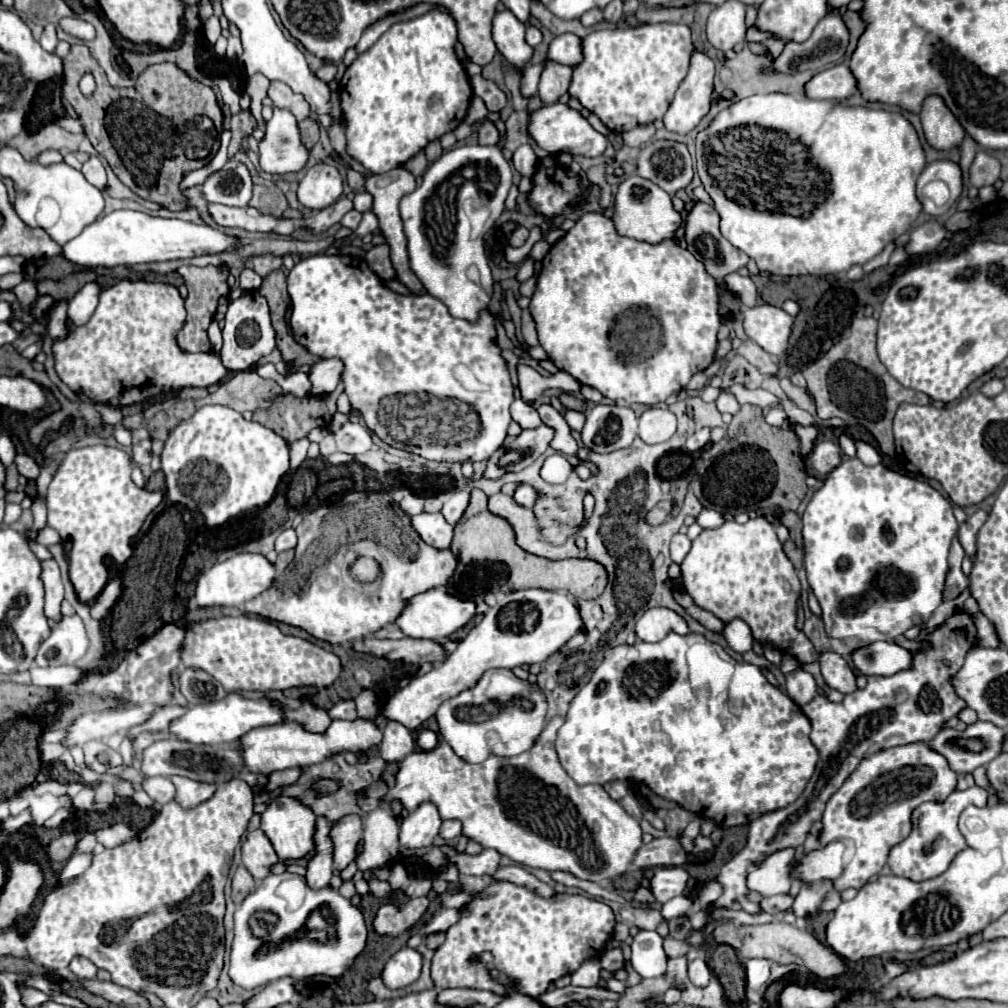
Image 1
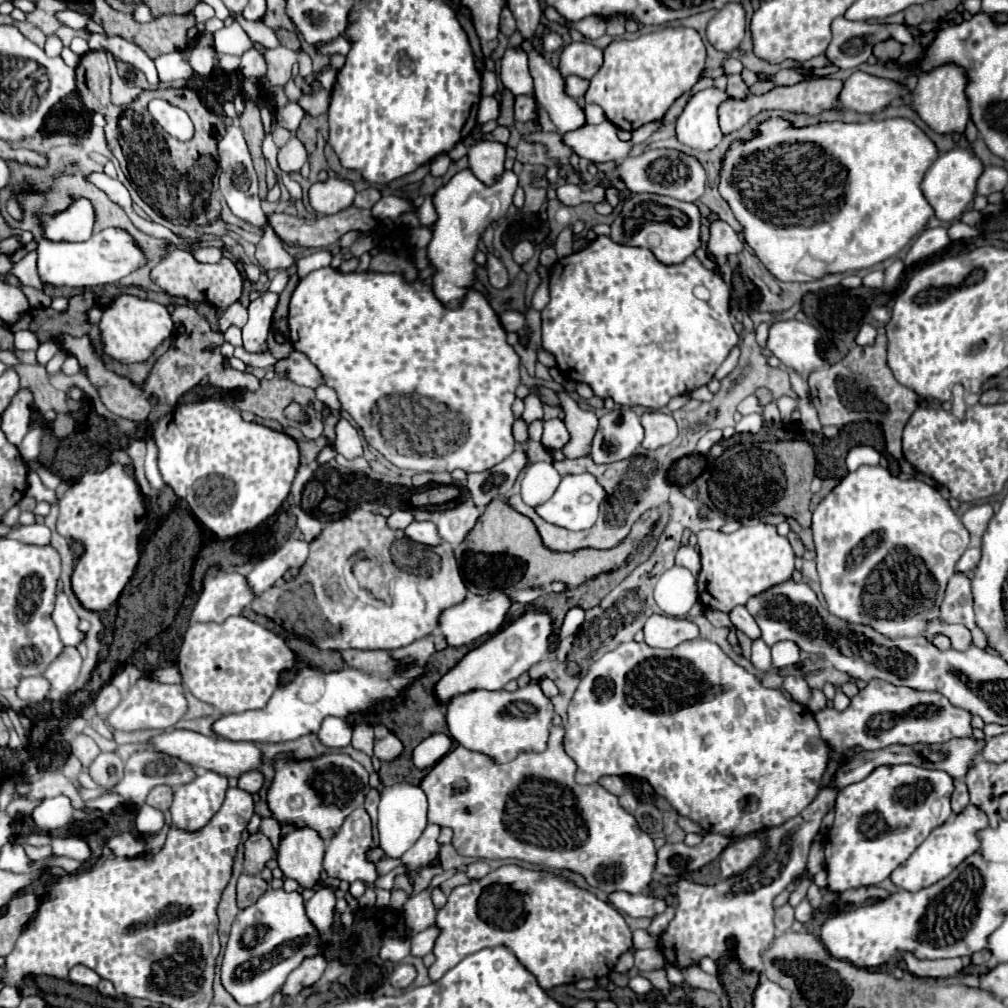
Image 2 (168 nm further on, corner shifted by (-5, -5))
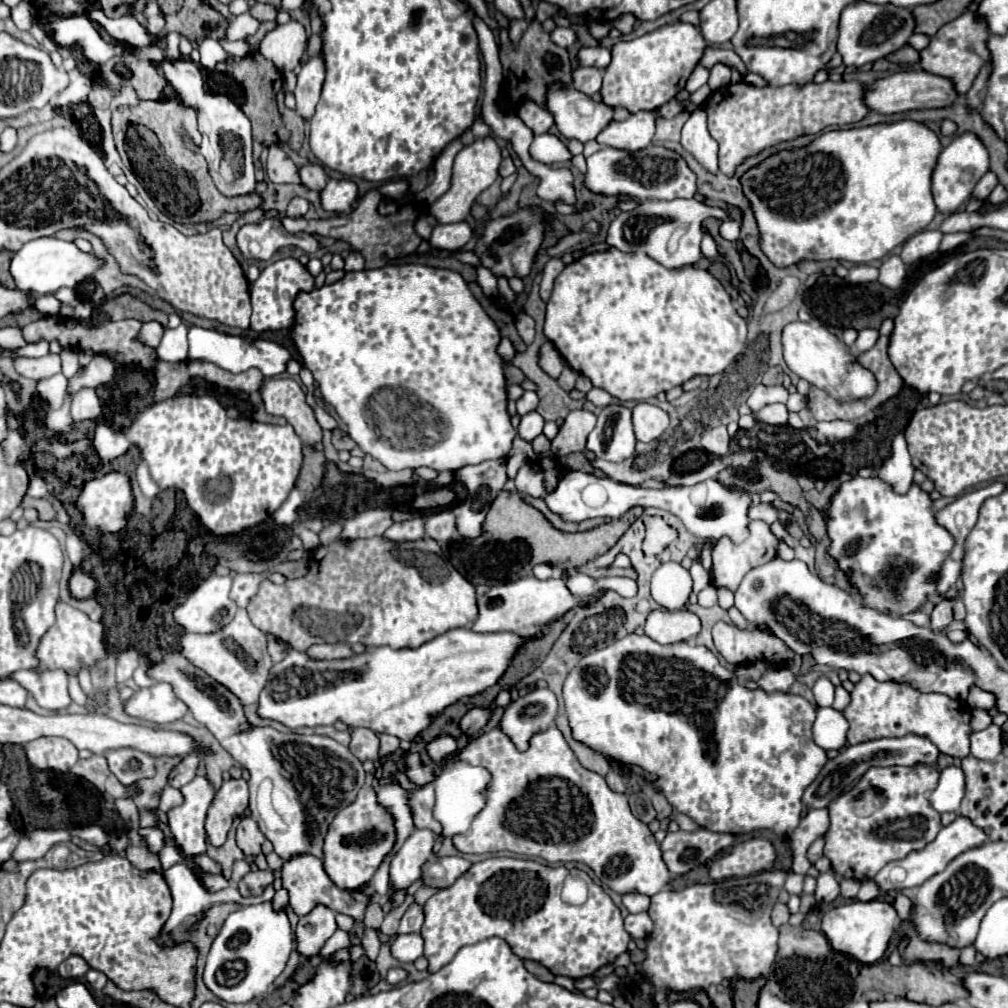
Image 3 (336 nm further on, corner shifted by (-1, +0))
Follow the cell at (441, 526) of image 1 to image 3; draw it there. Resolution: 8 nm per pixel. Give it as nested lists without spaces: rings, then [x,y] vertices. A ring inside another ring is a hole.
[[[414,515],[408,521],[394,523],[390,529],[386,529],[384,537],[390,541],[416,541],[422,539],[424,533],[424,519],[420,515]]]

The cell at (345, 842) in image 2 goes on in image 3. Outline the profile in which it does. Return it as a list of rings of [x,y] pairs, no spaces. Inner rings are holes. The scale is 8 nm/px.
[[[362,787],[356,801],[342,809],[330,823],[328,835],[324,839],[324,871],[340,889],[354,891],[374,875],[382,859],[390,853],[394,839],[396,833],[392,817],[376,803],[374,789]]]

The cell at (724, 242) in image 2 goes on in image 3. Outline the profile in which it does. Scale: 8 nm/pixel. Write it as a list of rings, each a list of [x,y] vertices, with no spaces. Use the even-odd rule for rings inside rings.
[[[722,221],[720,225],[720,235],[726,241],[736,241],[740,233],[740,223],[738,221]]]

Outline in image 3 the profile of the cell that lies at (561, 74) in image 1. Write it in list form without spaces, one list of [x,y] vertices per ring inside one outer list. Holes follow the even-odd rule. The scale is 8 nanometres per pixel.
[[[576,67],[574,69],[574,89],[586,95],[594,95],[600,91],[602,71],[596,67]]]

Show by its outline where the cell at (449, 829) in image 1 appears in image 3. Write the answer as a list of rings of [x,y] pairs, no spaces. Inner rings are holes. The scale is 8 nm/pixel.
[[[428,785],[426,789],[420,791],[412,791],[410,793],[410,805],[414,811],[414,825],[416,829],[430,829],[436,835],[442,833],[442,825],[438,825],[438,821],[434,821],[434,789],[432,785]]]

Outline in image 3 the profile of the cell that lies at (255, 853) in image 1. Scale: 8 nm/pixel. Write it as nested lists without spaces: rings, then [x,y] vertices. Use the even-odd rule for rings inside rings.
[[[242,817],[238,829],[236,829],[236,843],[244,851],[246,857],[256,857],[260,853],[260,847],[264,843],[264,835],[258,829],[258,823],[252,817]]]

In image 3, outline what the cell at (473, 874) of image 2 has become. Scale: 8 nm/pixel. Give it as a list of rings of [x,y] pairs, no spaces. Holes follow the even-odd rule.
[[[438,857],[438,863],[444,867],[446,871],[446,883],[452,885],[462,873],[466,873],[466,869],[470,869],[470,861],[466,861],[464,857]]]

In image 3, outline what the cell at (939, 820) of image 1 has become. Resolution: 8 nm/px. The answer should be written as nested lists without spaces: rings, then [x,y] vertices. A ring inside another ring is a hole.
[[[958,815],[950,825],[942,827],[942,829],[938,831],[936,839],[934,839],[930,845],[926,845],[926,847],[920,849],[920,851],[908,853],[908,855],[906,855],[904,859],[900,859],[900,861],[888,863],[888,865],[874,877],[874,881],[878,883],[878,887],[880,887],[882,891],[918,887],[918,885],[922,885],[926,879],[930,879],[932,875],[944,871],[946,865],[948,865],[954,857],[958,857],[960,853],[964,853],[964,851],[968,851],[968,849],[972,849],[972,847],[982,845],[986,839],[988,839],[988,837],[986,837],[986,833],[984,833],[982,829],[978,829],[968,817]]]

